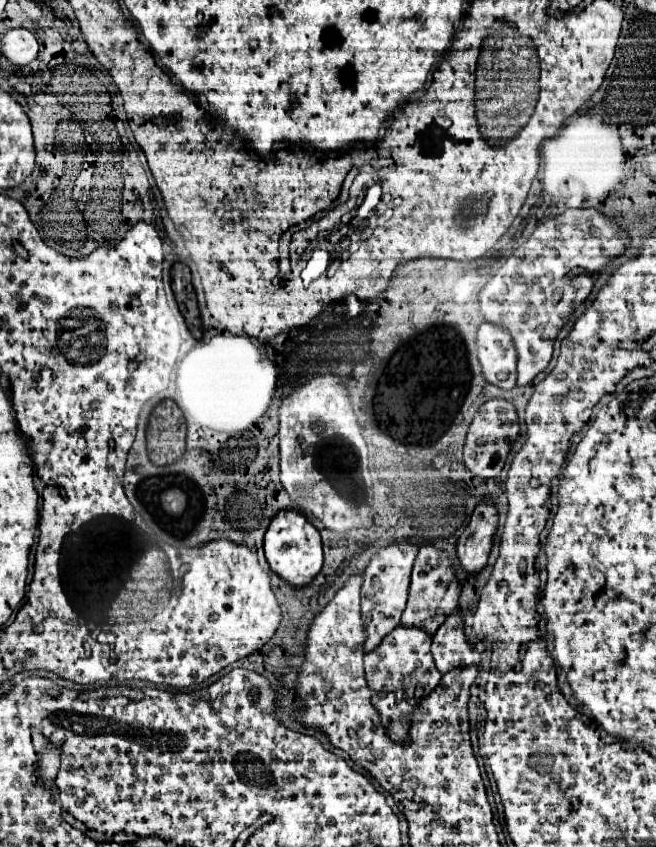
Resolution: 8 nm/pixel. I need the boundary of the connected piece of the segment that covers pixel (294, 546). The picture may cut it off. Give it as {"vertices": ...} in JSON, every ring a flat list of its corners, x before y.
{"vertices":[[284,508,272,518,264,536,264,552,270,568,294,586,306,586,322,568,320,532,306,520,302,512,292,508]]}

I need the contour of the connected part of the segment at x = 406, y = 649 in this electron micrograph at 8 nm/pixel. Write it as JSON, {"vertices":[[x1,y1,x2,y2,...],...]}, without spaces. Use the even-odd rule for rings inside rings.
{"vertices":[[396,626,390,634,382,638,382,642,364,656,364,668,368,686,372,690,372,704,384,718,384,726,388,726,390,736,396,742,408,738,408,714,418,706,424,694,430,694,442,674,438,672,432,654,430,654,432,634,416,628,416,626]]}

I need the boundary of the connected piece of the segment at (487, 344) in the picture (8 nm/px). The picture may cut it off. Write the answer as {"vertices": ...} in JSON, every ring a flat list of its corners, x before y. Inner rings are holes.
{"vertices":[[484,322,478,330,478,358,490,384,512,390,516,386,516,346,506,328]]}

